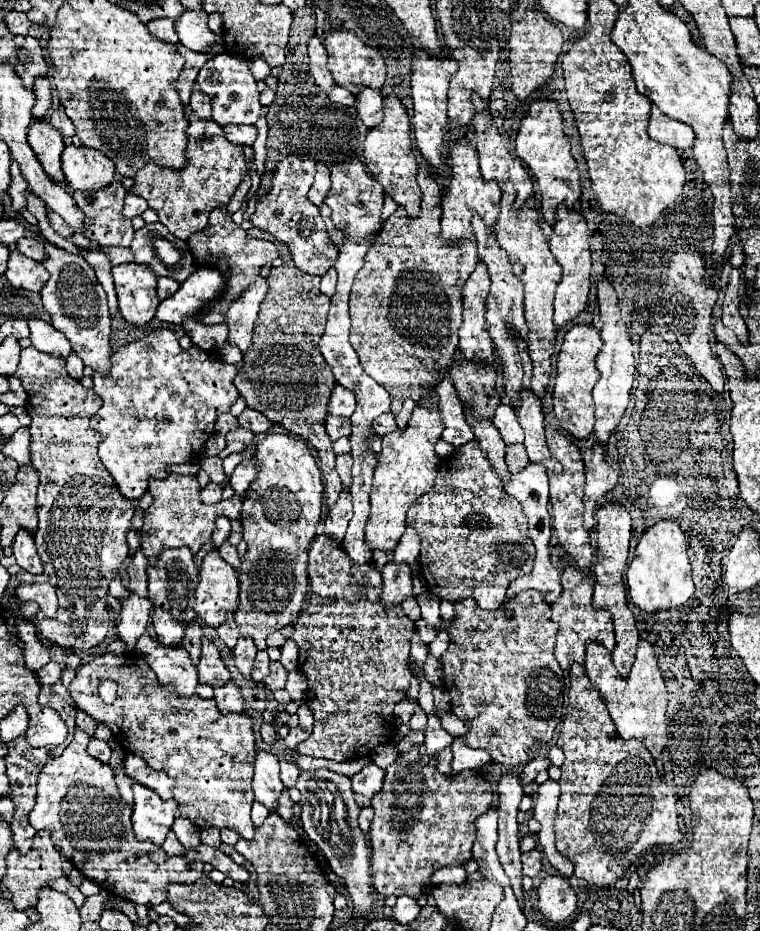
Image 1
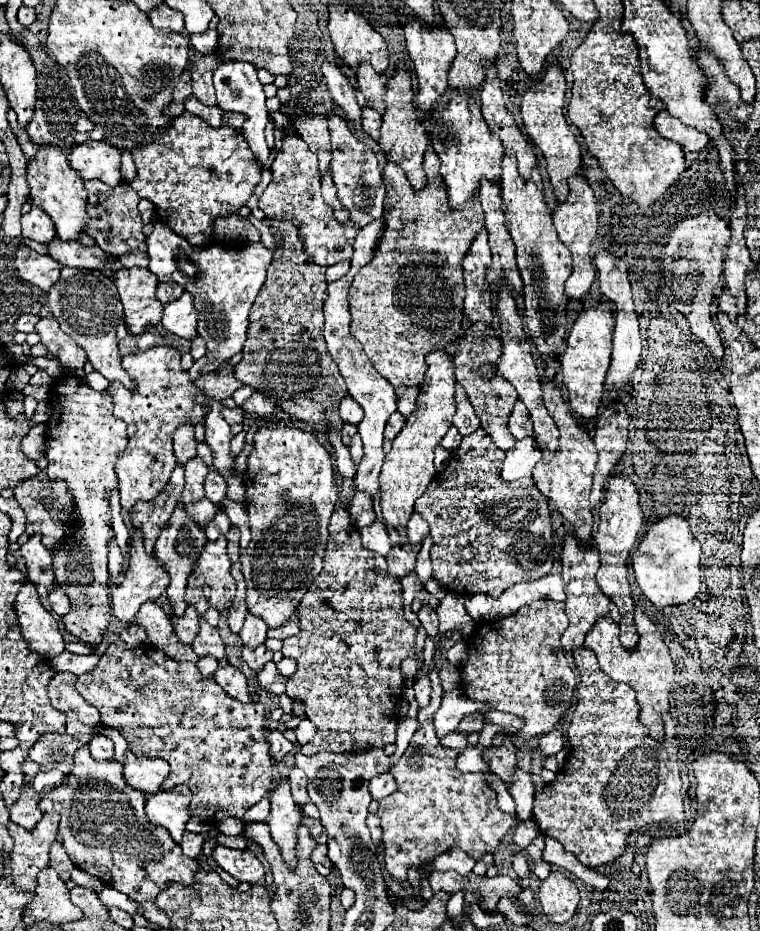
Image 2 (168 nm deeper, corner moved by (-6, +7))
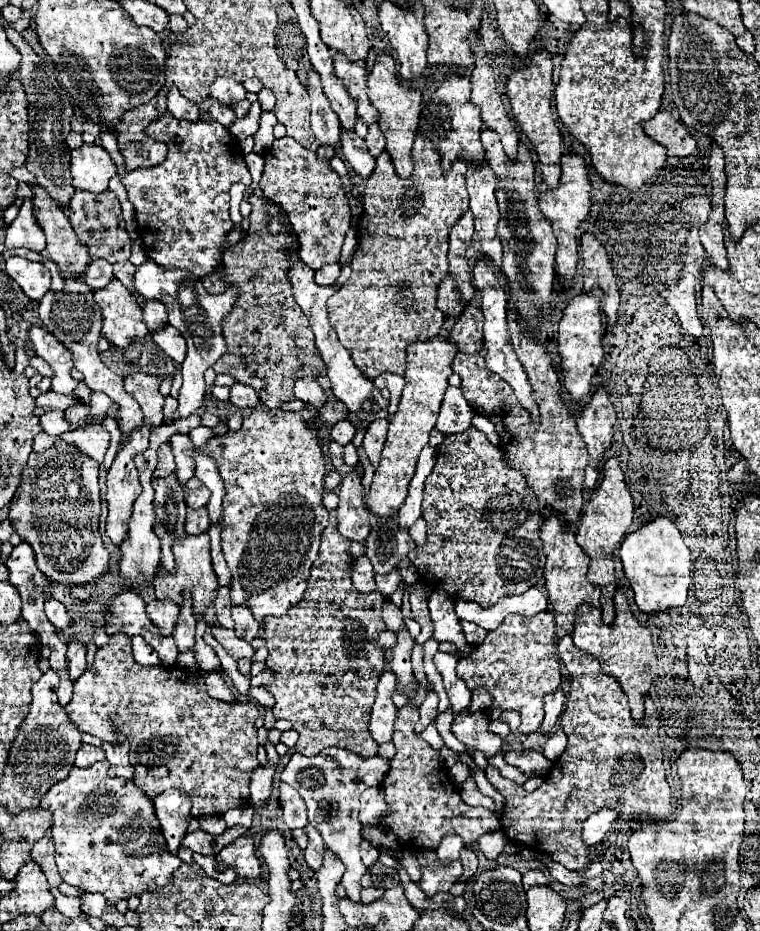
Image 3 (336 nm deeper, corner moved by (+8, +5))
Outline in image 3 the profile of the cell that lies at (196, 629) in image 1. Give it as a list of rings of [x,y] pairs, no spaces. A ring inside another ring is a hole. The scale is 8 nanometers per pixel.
[[[165,599],[165,601],[149,601],[147,605],[147,615],[153,621],[153,625],[161,631],[161,635],[171,635],[173,627],[177,623],[177,615],[179,615],[179,605],[175,605],[173,601]]]

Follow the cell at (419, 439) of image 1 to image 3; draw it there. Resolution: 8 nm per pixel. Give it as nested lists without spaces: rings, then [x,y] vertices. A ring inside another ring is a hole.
[[[441,335],[429,339],[429,341],[415,341],[407,347],[407,371],[405,371],[405,389],[399,401],[399,409],[395,415],[391,415],[387,441],[381,455],[381,465],[373,475],[371,491],[367,505],[369,509],[379,517],[391,517],[399,511],[401,503],[405,501],[409,479],[413,477],[417,455],[421,449],[429,443],[429,433],[435,427],[437,413],[441,409],[441,401],[447,389],[447,379],[453,373],[451,363],[457,355],[457,345],[449,339],[443,339]]]

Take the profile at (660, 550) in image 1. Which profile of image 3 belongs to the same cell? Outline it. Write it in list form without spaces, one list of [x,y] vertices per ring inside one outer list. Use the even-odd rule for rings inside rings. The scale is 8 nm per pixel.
[[[653,519],[641,529],[629,533],[621,543],[619,555],[625,567],[625,575],[635,593],[635,605],[643,613],[657,613],[661,609],[667,611],[681,607],[687,601],[693,571],[691,551],[671,519]]]

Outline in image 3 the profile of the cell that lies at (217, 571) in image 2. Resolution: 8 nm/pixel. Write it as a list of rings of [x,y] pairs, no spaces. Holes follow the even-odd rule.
[[[201,533],[201,535],[191,535],[183,537],[183,539],[175,539],[173,541],[173,553],[175,553],[175,571],[174,575],[170,575],[160,565],[156,571],[156,577],[152,582],[155,595],[158,600],[168,598],[178,605],[183,603],[183,591],[187,589],[193,601],[193,611],[203,615],[205,607],[211,605],[215,591],[217,591],[217,575],[213,575],[213,567],[211,567],[211,555],[209,555],[209,535]],[[179,555],[179,557],[177,557]],[[185,555],[185,557],[183,557]],[[160,573],[167,573],[161,574]],[[162,579],[162,580],[161,580]],[[162,581],[162,592],[161,592]],[[183,587],[183,588],[182,588]]]

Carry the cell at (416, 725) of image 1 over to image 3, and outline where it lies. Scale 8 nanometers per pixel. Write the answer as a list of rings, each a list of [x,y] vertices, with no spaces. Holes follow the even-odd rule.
[[[403,627],[397,633],[397,643],[393,647],[393,659],[391,659],[391,667],[397,675],[399,683],[411,683],[413,681],[413,671],[411,671],[411,649],[413,649],[415,641],[409,635],[407,627]]]

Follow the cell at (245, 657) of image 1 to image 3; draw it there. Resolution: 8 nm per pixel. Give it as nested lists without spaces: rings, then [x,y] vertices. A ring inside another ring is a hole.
[[[241,605],[241,607],[233,607],[231,611],[233,621],[235,621],[235,633],[245,639],[245,641],[253,641],[257,637],[259,631],[259,623],[255,621],[255,617],[251,615],[249,607]]]

